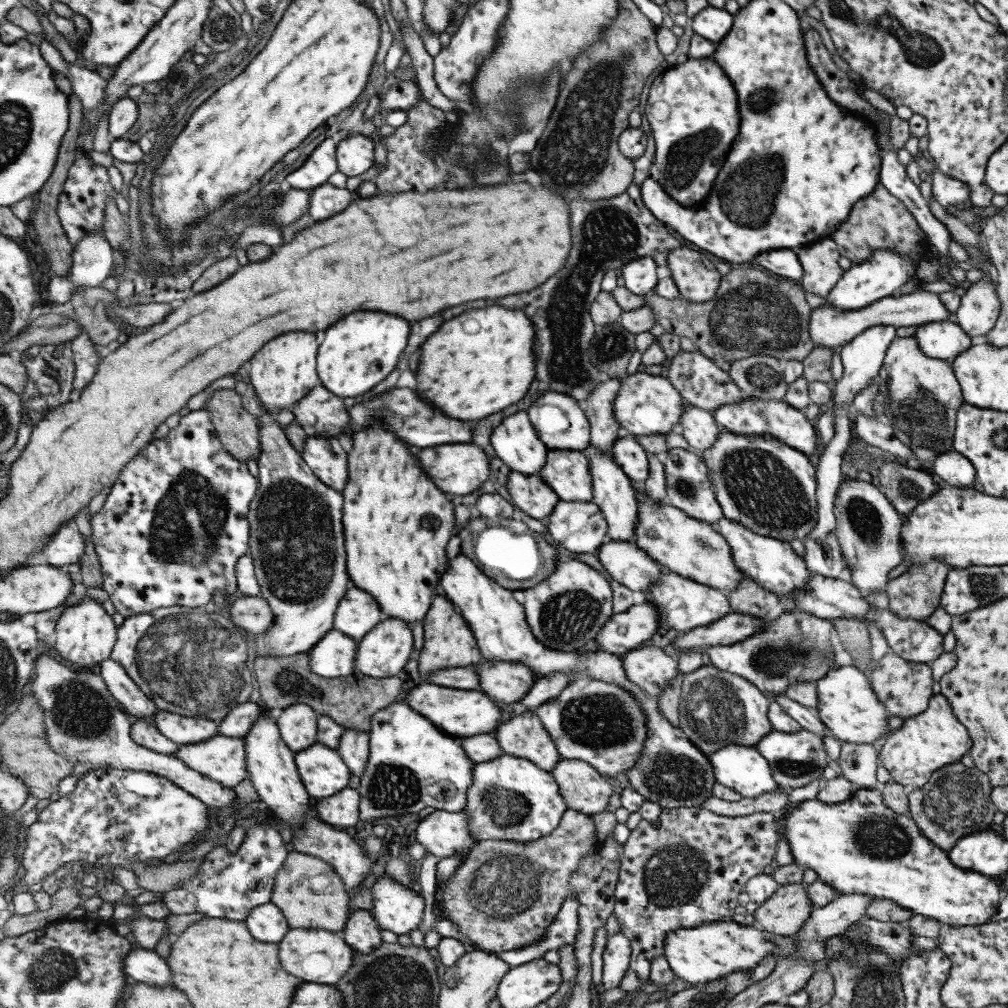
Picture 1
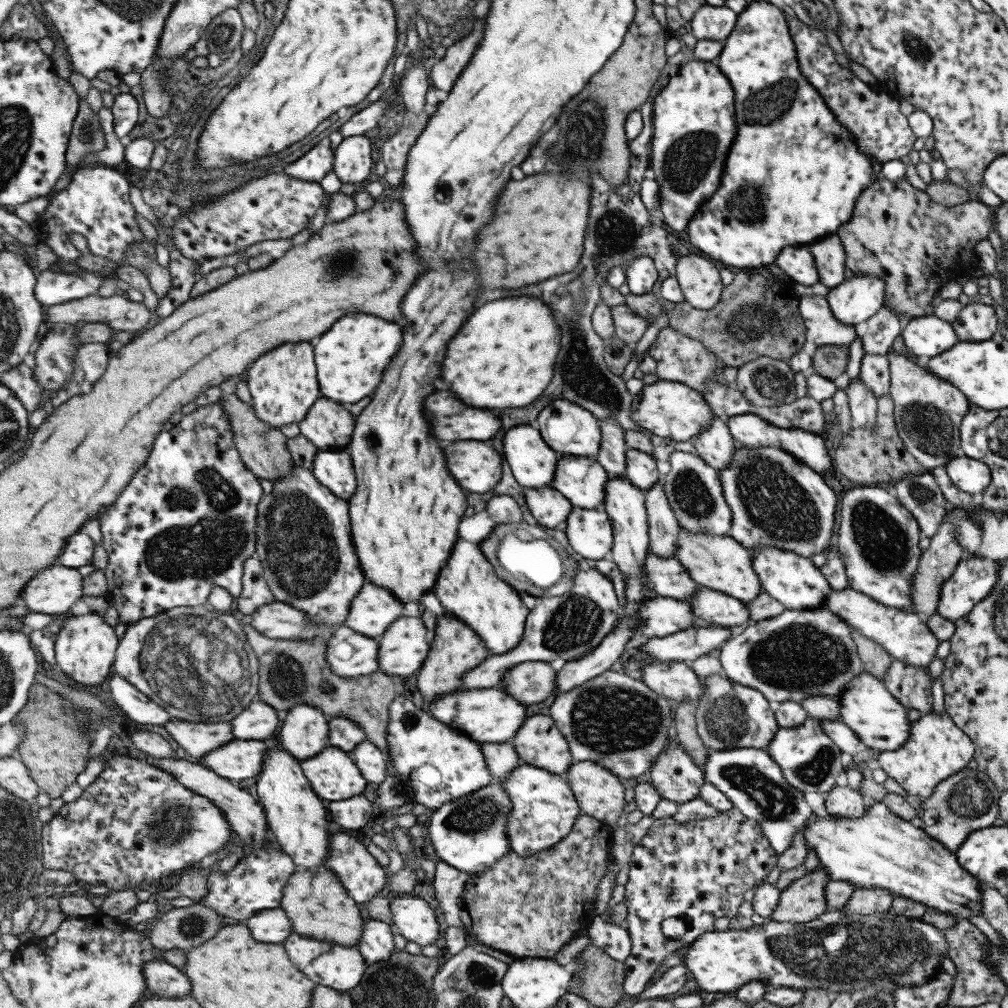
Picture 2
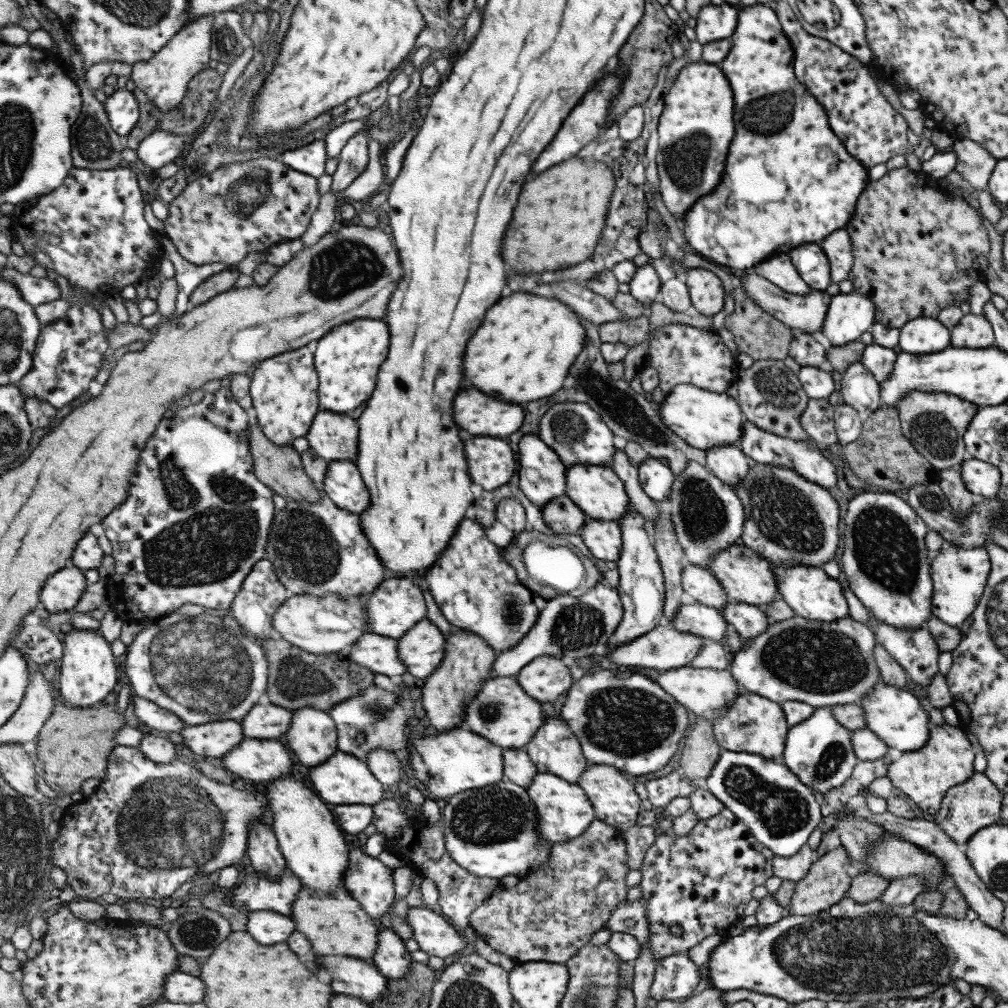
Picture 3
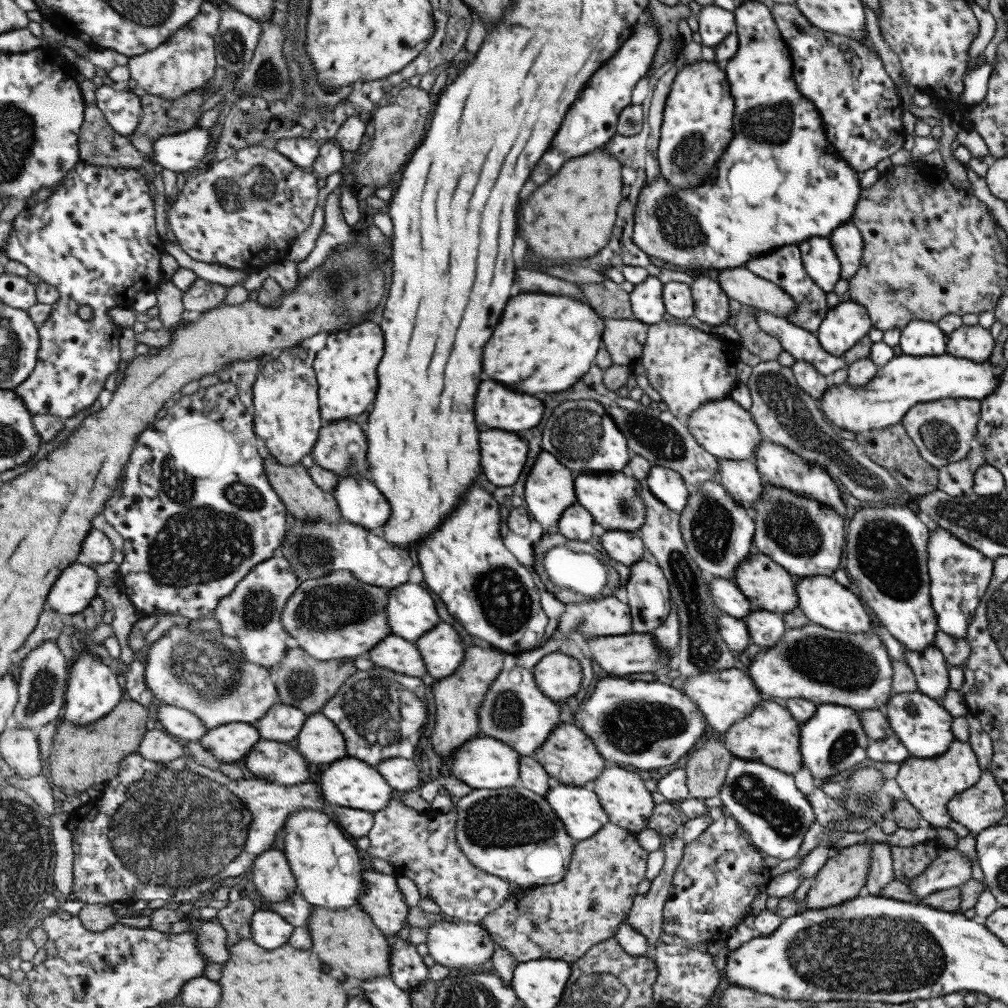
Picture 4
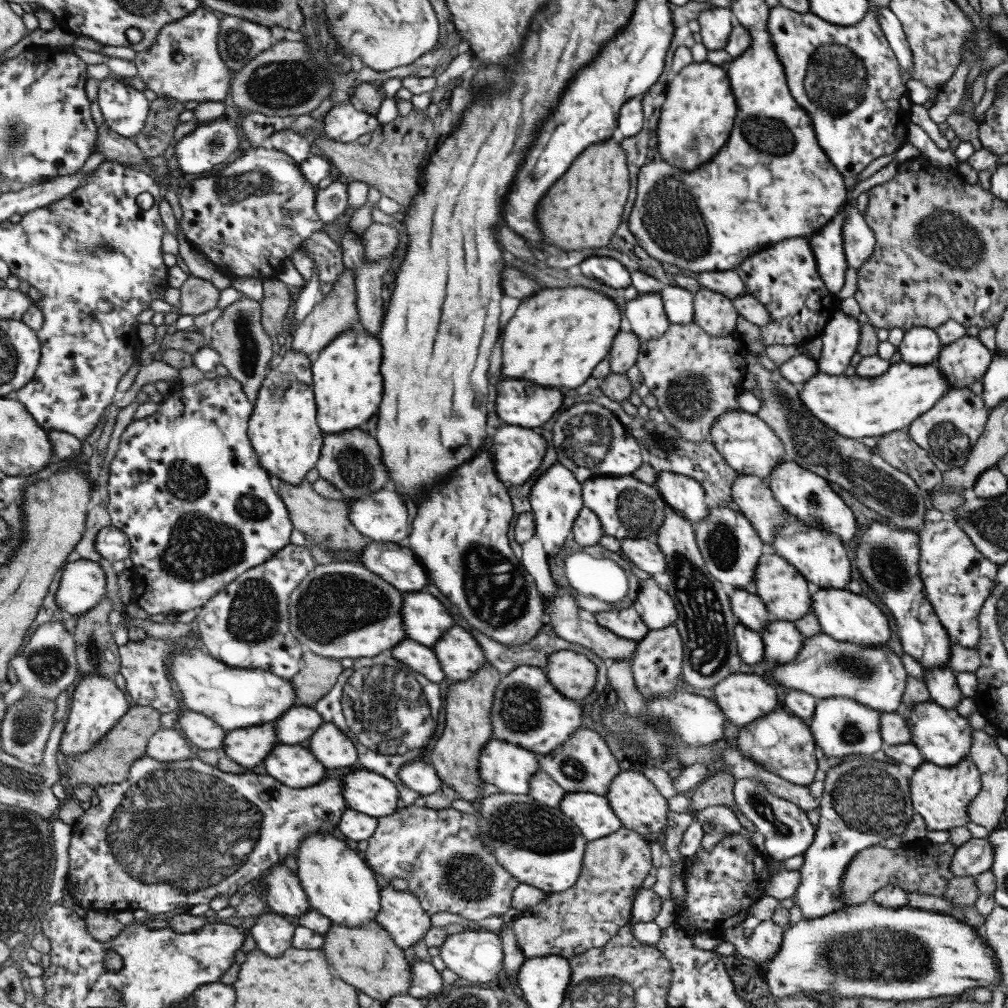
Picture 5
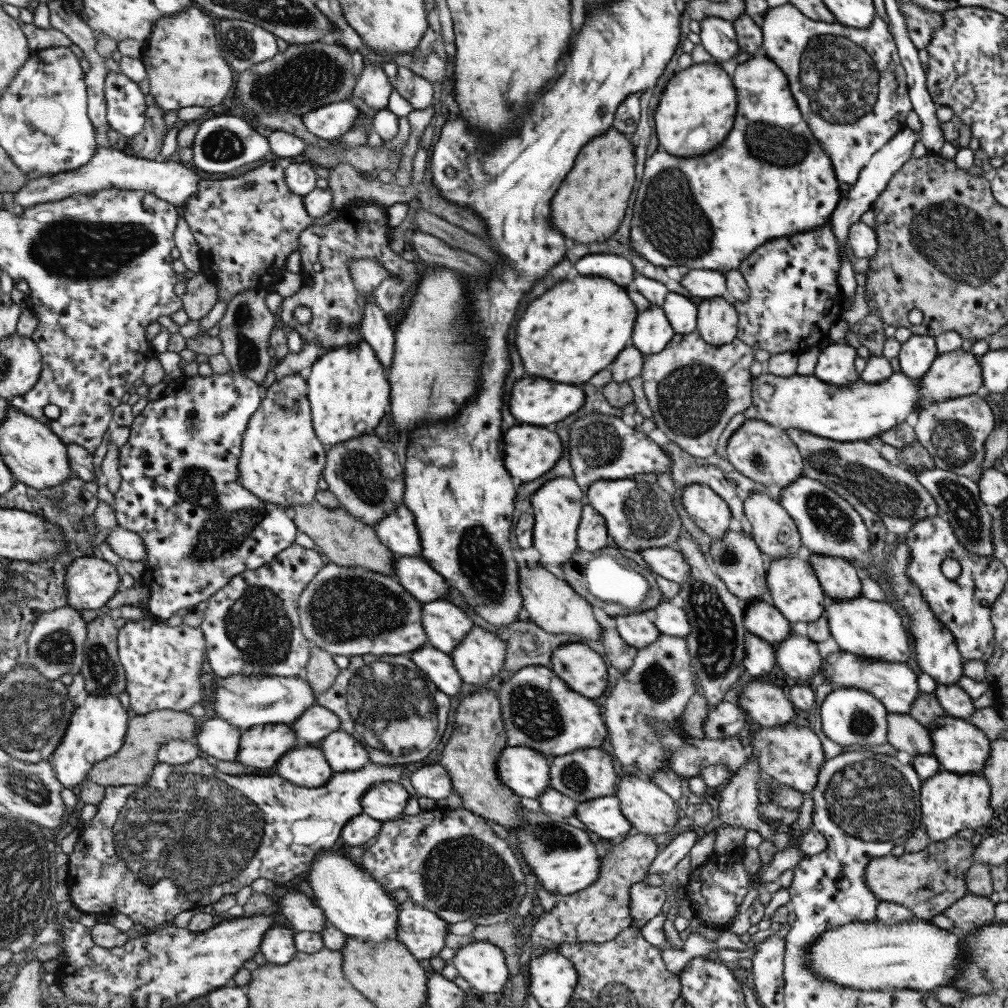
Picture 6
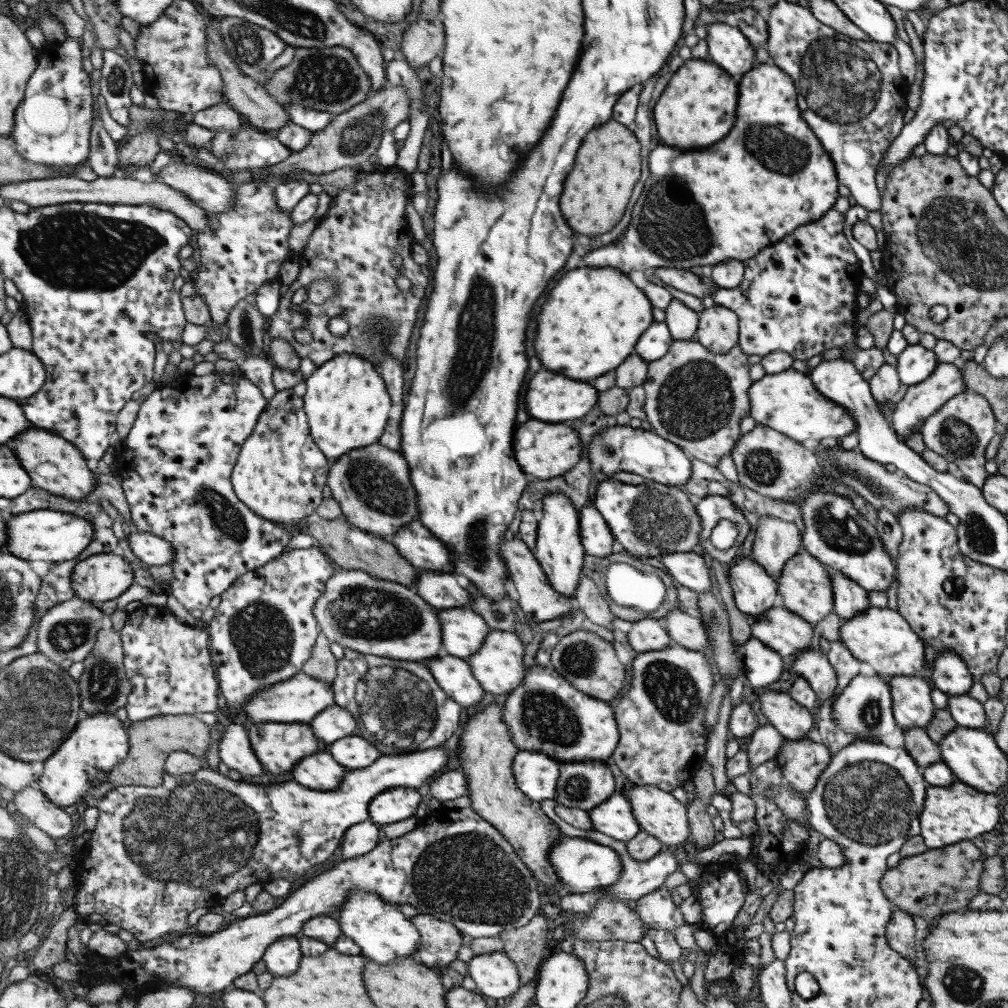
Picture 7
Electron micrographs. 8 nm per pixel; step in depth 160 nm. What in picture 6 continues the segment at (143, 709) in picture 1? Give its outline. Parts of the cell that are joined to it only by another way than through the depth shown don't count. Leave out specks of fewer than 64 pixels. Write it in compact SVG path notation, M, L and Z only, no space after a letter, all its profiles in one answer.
M210 714L201 720L196 743L203 752L218 760L239 762L243 732L224 718Z

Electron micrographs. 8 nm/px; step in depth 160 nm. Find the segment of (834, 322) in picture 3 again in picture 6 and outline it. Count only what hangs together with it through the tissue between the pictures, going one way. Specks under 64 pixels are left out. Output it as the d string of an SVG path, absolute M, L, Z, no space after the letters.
M843 340L824 344L819 356L813 376L821 382L831 383L831 386L851 386L861 378L854 370L856 350Z

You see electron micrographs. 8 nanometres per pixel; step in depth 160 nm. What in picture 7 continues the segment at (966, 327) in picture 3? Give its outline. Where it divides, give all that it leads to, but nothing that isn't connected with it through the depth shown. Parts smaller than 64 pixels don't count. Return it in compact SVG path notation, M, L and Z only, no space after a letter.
M938 363L935 370L923 382L917 382L917 384L907 386L903 390L903 395L896 399L891 412L892 427L895 434L897 434L897 438L901 441L902 436L908 436L910 433L917 432L917 429L923 424L923 420L931 417L931 414L935 414L947 400L963 393L965 386L963 378L961 378L961 372L957 368L957 363Z

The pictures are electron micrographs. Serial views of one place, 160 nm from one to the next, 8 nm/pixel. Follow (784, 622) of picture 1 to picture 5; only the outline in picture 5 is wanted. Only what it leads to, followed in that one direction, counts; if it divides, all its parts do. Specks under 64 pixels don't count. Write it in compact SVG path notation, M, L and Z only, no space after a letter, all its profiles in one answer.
M819 631L804 637L799 652L791 662L775 664L769 674L778 685L800 690L819 699L845 697L880 713L898 712L905 686L906 672L900 658L887 646L863 646L838 641Z

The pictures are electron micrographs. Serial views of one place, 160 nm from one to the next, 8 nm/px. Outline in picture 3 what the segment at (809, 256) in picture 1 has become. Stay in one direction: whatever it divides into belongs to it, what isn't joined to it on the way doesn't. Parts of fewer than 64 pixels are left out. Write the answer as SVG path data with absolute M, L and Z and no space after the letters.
M837 229L817 244L829 263L830 279L837 284L848 278L852 265L851 243L847 231Z

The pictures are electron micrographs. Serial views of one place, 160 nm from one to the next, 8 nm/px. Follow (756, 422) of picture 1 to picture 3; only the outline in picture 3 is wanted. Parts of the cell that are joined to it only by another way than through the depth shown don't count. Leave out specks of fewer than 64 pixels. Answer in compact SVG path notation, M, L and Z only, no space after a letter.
M745 420L742 424L737 446L740 447L741 452L751 462L790 468L796 472L795 474L799 474L801 478L813 482L815 486L821 486L823 490L827 490L836 484L837 478L833 463L820 451L816 443L811 441L791 440L787 437L780 437Z

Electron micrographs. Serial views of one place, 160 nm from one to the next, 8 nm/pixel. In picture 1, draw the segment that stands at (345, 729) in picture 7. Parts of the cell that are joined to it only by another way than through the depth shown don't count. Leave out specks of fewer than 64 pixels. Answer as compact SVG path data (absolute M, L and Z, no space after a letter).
M255 702L236 704L218 724L219 732L230 737L244 738L254 727L255 721L265 711L263 708Z

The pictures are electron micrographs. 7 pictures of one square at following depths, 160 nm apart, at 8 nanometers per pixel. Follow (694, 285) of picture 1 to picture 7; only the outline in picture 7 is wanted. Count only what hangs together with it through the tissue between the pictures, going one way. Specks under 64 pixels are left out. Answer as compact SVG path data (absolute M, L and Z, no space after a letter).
M706 304L698 312L694 341L699 342L711 354L727 354L738 344L738 320L729 309Z

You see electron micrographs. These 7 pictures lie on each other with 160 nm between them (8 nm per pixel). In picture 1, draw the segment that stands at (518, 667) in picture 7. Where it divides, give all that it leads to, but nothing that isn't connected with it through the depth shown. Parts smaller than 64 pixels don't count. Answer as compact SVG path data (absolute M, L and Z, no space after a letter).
M387 618L379 622L369 633L365 633L356 641L353 661L354 672L373 678L396 676L401 668L403 668L403 665L410 660L409 654L411 654L411 646L413 646L411 627L412 624L405 621Z

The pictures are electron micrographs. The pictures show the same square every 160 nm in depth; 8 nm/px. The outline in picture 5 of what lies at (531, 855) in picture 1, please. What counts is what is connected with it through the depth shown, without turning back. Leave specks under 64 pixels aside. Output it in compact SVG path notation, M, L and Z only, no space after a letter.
M621 826L604 838L587 841L580 870L581 873L571 888L545 895L543 900L526 908L510 922L511 932L524 959L554 955L569 960L589 948L603 947L623 925L629 924L633 895L641 888L643 878L652 873L649 842Z

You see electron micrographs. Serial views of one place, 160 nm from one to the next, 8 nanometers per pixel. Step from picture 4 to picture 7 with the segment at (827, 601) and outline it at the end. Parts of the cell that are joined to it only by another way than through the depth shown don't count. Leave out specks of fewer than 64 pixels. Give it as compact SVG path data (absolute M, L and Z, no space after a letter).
M869 605L855 618L842 622L839 626L838 639L845 645L853 658L867 662L879 677L889 678L897 675L922 677L923 640L907 625L905 619L896 611Z

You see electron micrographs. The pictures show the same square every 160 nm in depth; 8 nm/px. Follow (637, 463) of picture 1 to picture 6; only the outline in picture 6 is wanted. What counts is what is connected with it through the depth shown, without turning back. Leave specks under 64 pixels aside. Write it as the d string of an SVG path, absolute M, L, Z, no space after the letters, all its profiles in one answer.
M687 484L681 490L681 499L685 512L713 541L718 541L726 533L730 510L727 504L706 485Z

